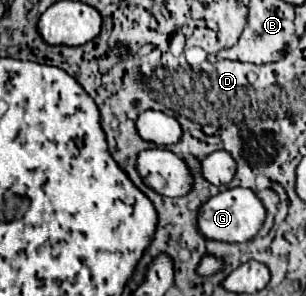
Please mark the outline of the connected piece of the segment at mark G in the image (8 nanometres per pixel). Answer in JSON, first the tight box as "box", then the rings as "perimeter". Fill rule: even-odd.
{"box":[199,187,265,243],"perimeter":[[[235,187],[235,189],[225,189],[219,195],[211,197],[201,209],[199,209],[199,231],[207,239],[217,239],[217,241],[227,241],[227,243],[243,243],[253,239],[259,229],[265,223],[265,207],[261,199],[257,199],[257,193],[251,189]]]}

